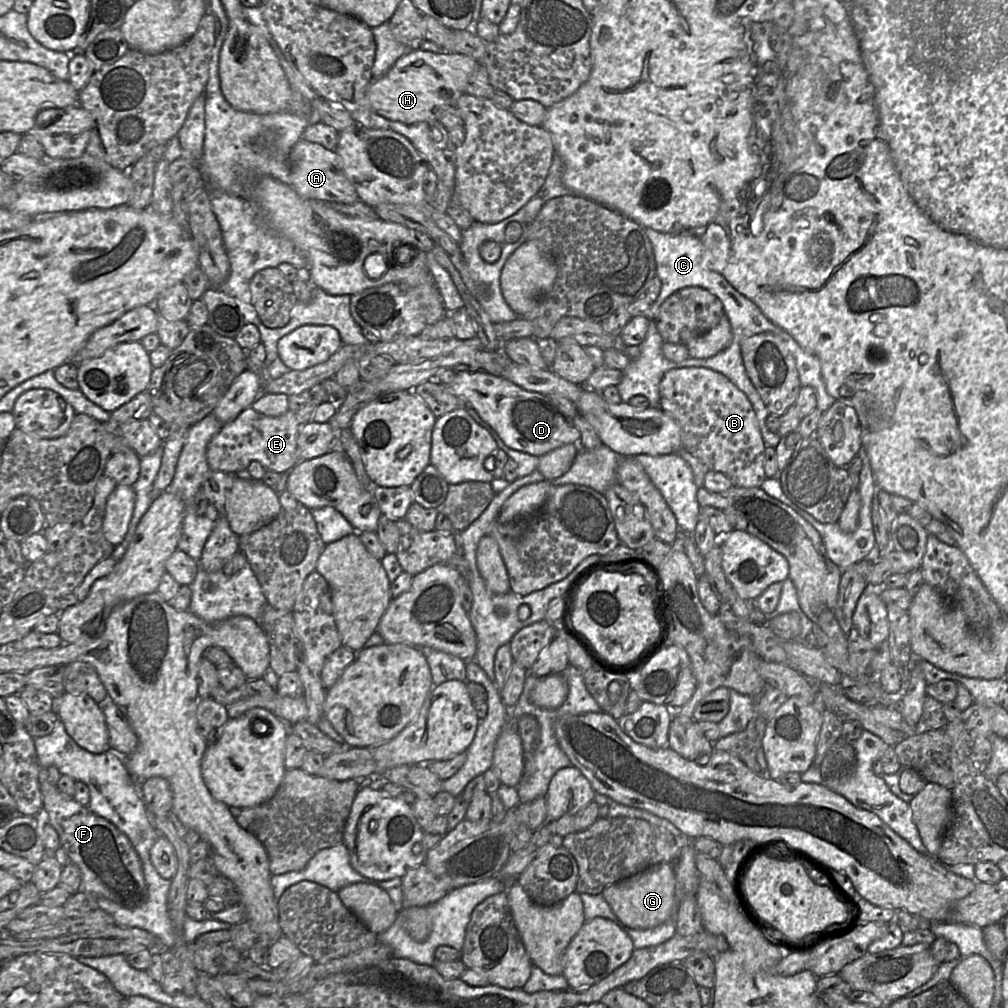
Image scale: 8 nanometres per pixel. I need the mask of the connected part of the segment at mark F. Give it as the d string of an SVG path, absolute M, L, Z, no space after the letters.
M41 768L39 785L43 798L42 818L57 831L61 845L70 861L75 863L82 873L82 889L97 897L104 897L126 908L141 906L148 897L142 862L129 838L109 820L96 815L88 806L83 806L74 798L62 794L56 786L47 782L47 769Z

